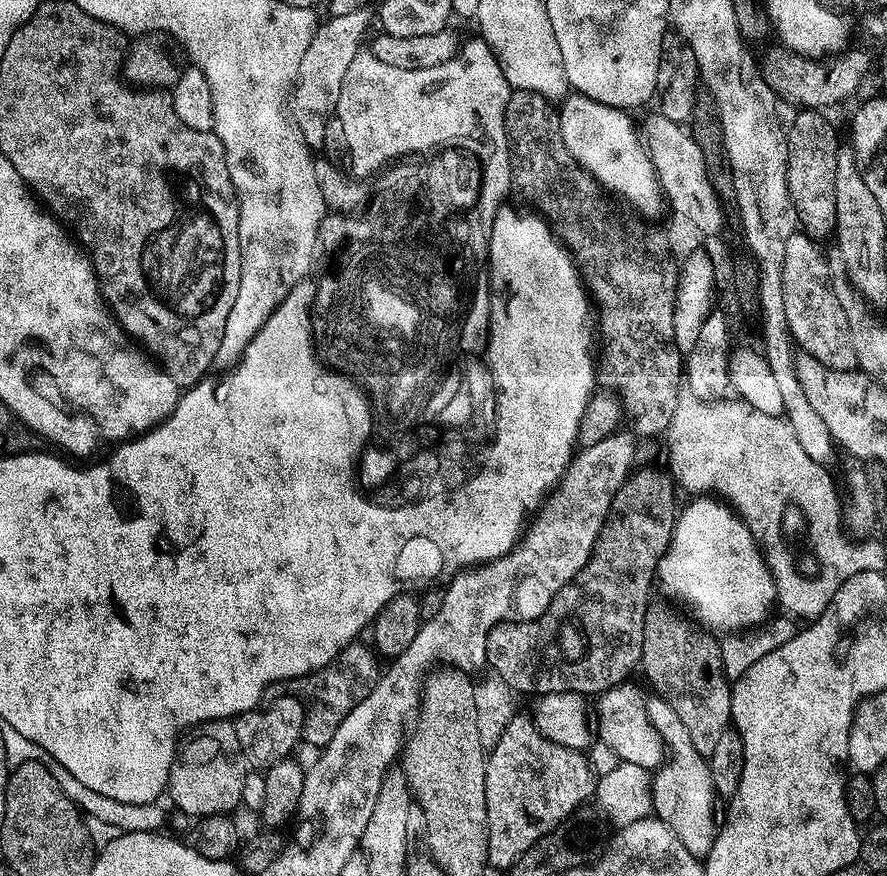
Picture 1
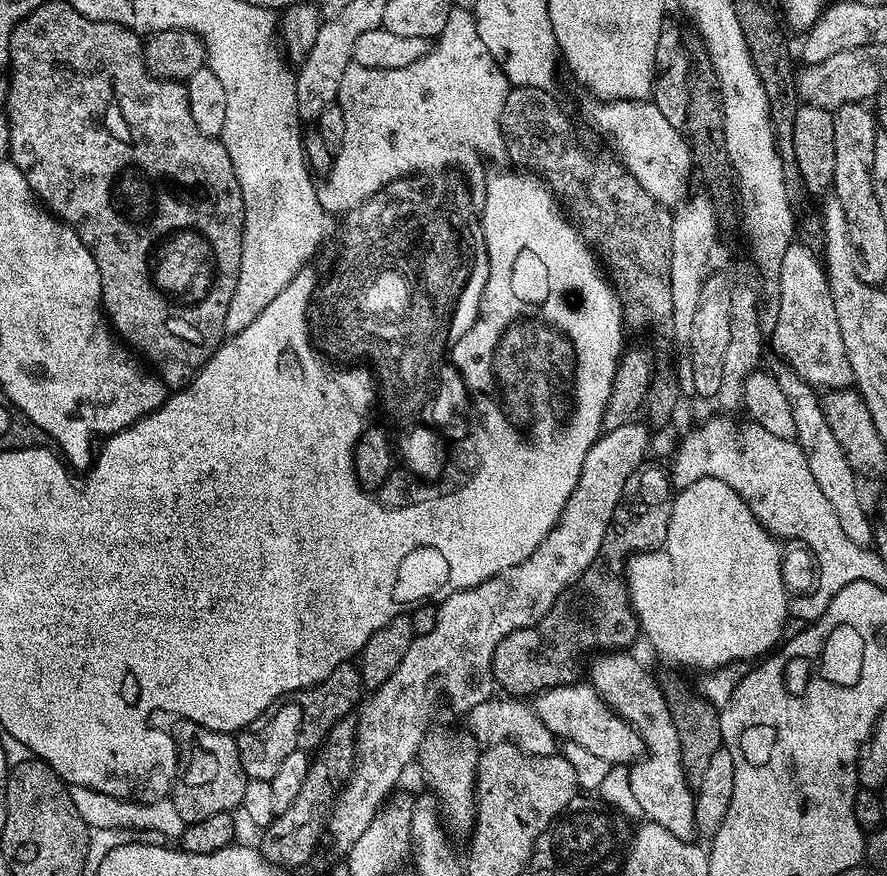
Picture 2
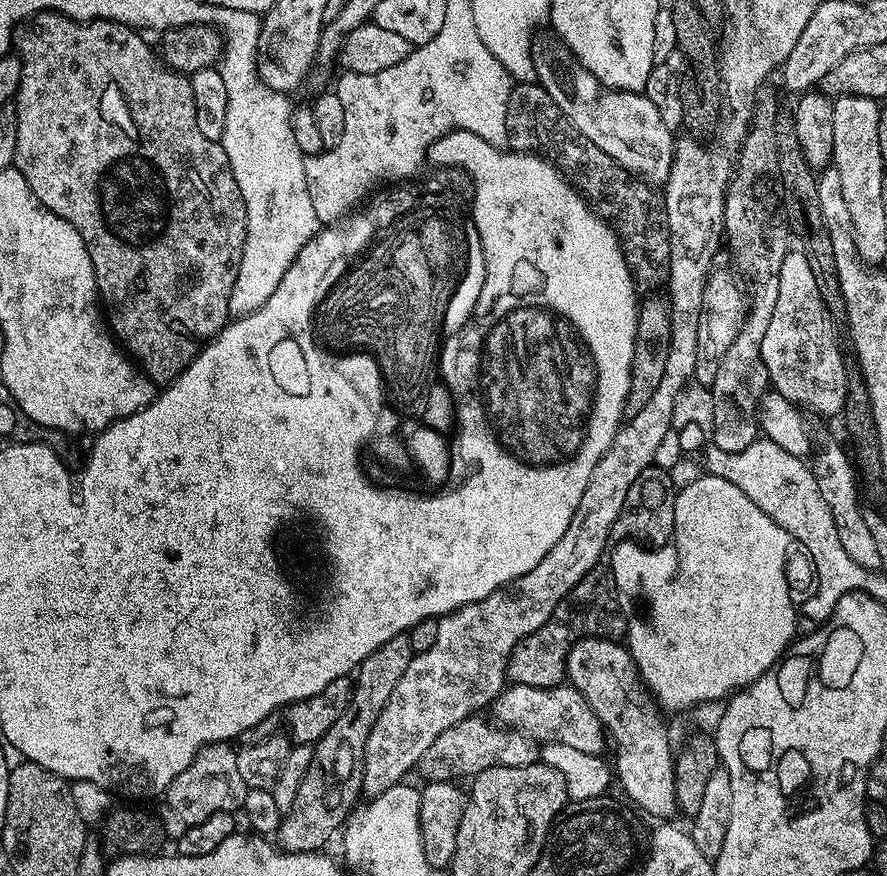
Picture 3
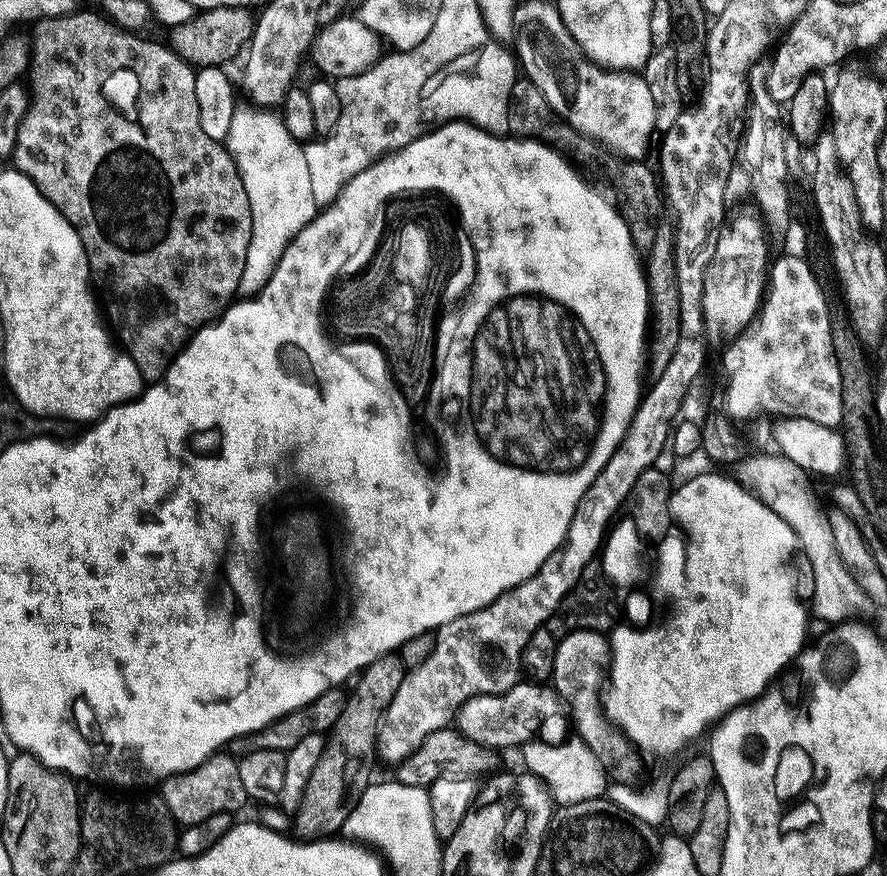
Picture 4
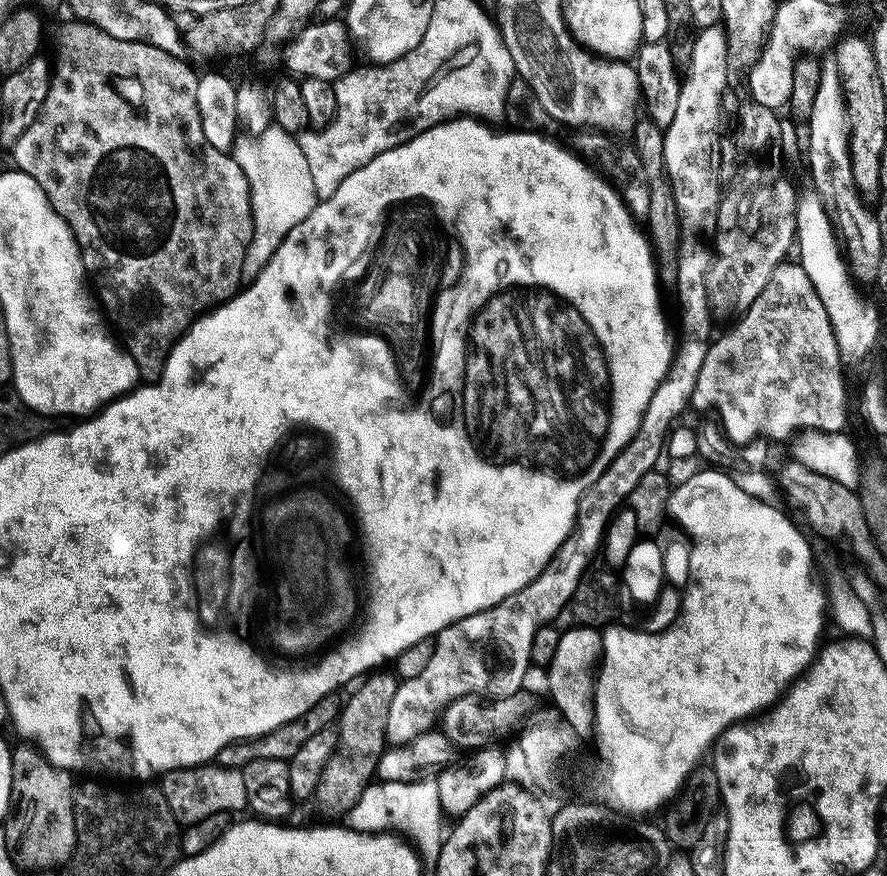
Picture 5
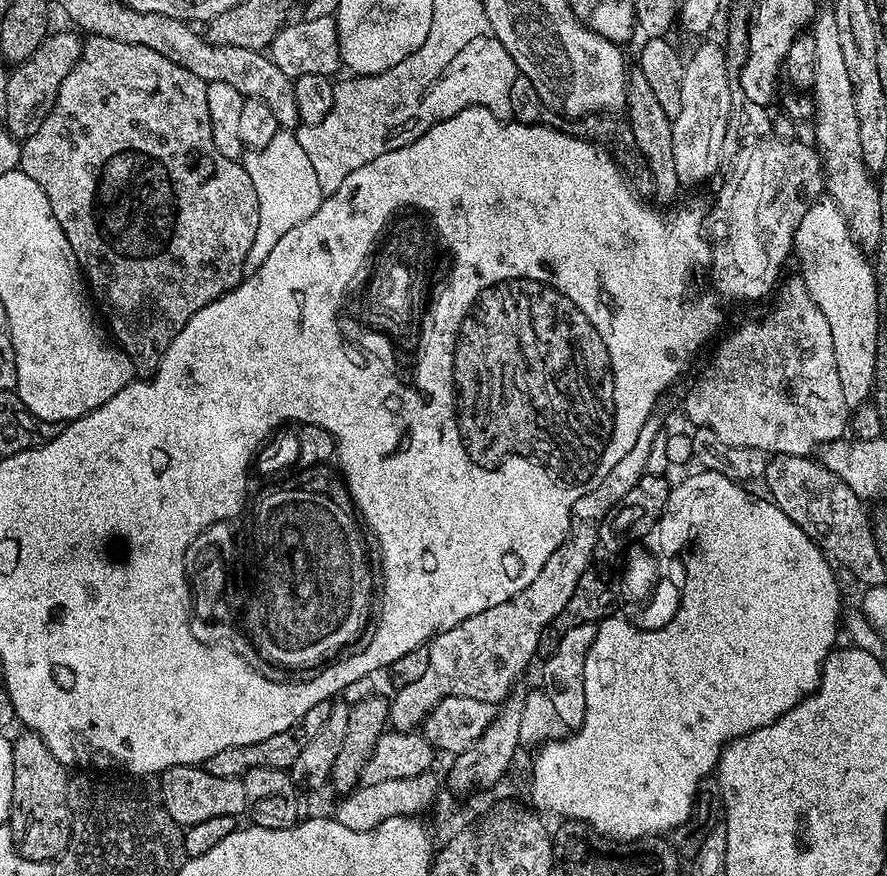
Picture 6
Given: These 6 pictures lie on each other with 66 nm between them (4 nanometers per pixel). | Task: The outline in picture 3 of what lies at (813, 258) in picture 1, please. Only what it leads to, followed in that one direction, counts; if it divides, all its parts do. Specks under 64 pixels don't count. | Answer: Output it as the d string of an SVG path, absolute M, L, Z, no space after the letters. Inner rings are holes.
M803 252L786 254L779 275L778 302L762 341L759 363L768 371L775 391L781 392L793 404L808 407L818 414L841 413L844 409L848 364L844 362L834 333L834 321L818 294L818 282L810 270Z

